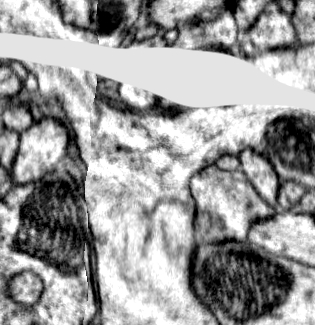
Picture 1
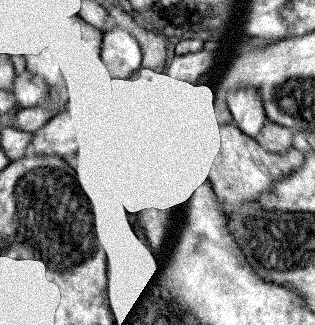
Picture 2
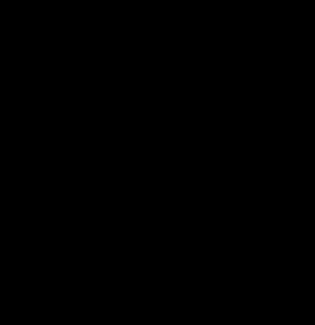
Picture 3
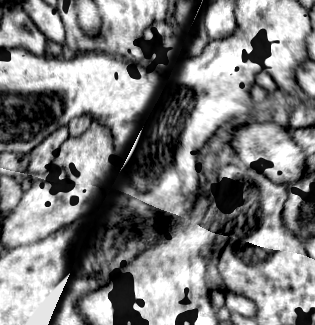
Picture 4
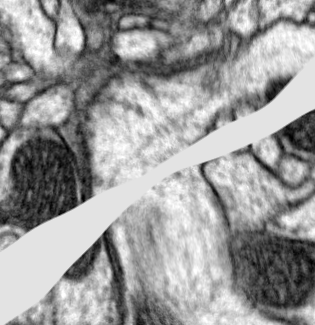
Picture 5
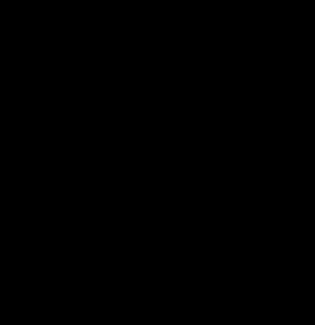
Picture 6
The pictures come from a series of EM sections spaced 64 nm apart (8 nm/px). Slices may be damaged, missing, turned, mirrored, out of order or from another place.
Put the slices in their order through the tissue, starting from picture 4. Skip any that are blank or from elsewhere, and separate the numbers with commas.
4, 1, 5, 2

